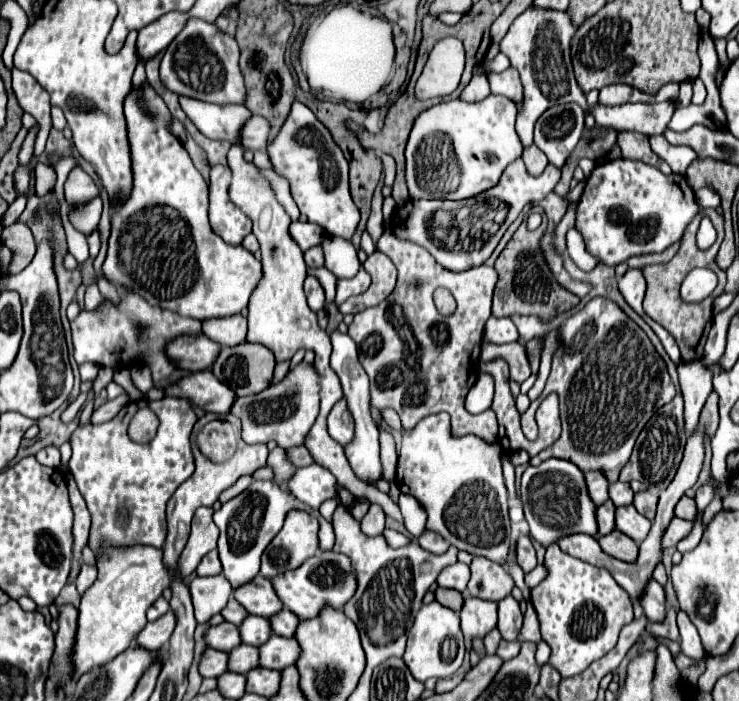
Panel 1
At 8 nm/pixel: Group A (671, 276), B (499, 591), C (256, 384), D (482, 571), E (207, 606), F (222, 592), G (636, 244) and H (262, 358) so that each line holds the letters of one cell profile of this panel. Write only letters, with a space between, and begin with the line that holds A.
A
B D
C H
E F
G

